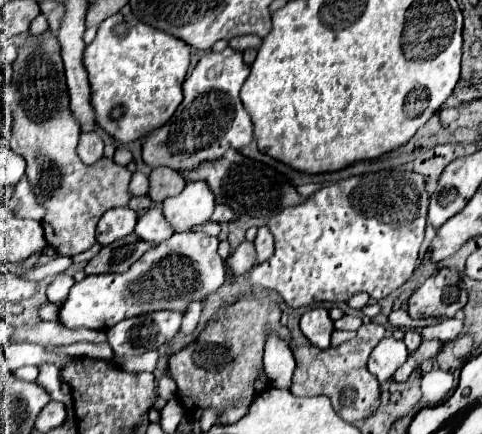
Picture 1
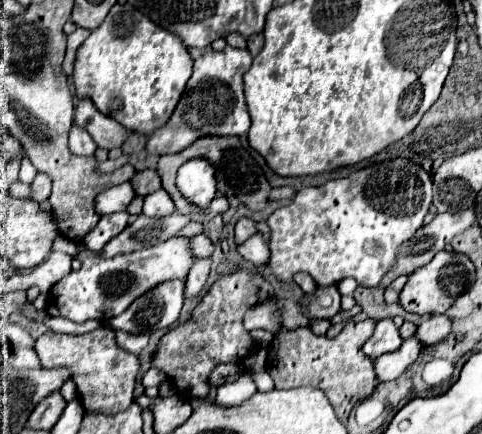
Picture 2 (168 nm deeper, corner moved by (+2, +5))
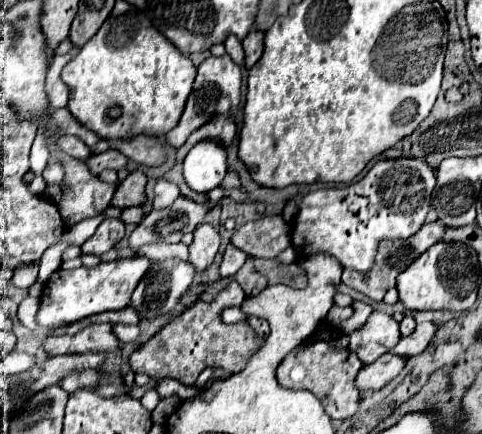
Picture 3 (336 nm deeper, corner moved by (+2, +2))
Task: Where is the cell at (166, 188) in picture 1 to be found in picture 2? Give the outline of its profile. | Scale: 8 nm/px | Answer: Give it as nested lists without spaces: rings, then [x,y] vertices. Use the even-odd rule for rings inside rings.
[[[143,170],[143,172],[137,172],[133,178],[131,178],[131,186],[135,190],[137,196],[147,196],[155,190],[161,188],[161,178],[155,170]]]

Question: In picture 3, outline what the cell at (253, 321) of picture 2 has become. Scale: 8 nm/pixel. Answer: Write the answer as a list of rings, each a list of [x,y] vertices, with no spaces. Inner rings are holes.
[[[237,307],[225,309],[221,317],[223,317],[225,323],[241,323],[241,321],[247,321],[247,315],[245,315],[241,309],[237,309]]]

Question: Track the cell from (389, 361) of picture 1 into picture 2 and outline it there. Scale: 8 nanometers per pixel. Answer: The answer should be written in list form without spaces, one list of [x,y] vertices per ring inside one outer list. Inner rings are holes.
[[[383,318],[375,324],[375,332],[373,336],[363,344],[363,352],[369,358],[379,358],[381,354],[393,352],[401,346],[401,336],[399,336],[399,328],[393,324],[391,318]]]

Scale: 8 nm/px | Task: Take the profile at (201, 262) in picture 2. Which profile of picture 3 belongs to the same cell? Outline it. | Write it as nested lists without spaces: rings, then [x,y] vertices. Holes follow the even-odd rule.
[[[203,223],[193,231],[193,243],[189,245],[189,263],[195,271],[205,271],[219,249],[219,235],[213,225]]]

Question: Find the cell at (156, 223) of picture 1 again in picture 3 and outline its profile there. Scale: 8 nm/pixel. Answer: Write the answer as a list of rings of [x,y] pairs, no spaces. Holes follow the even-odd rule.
[[[157,181],[153,191],[153,209],[171,207],[171,203],[179,197],[179,187],[169,181]]]

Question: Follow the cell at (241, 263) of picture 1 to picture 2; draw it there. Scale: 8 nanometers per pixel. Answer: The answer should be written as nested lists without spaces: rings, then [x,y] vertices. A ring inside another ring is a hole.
[[[241,218],[241,220],[237,222],[237,226],[235,226],[235,242],[241,244],[241,242],[245,242],[247,238],[251,238],[253,234],[257,234],[255,222],[253,222],[251,218]]]

